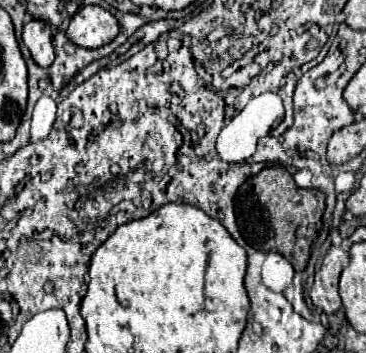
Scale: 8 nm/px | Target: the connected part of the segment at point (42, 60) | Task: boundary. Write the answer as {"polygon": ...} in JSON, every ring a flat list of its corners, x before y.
{"polygon":[[31,18,23,26,23,42,39,66,49,66,55,58,55,48,51,38,53,38,51,26,45,20]]}

